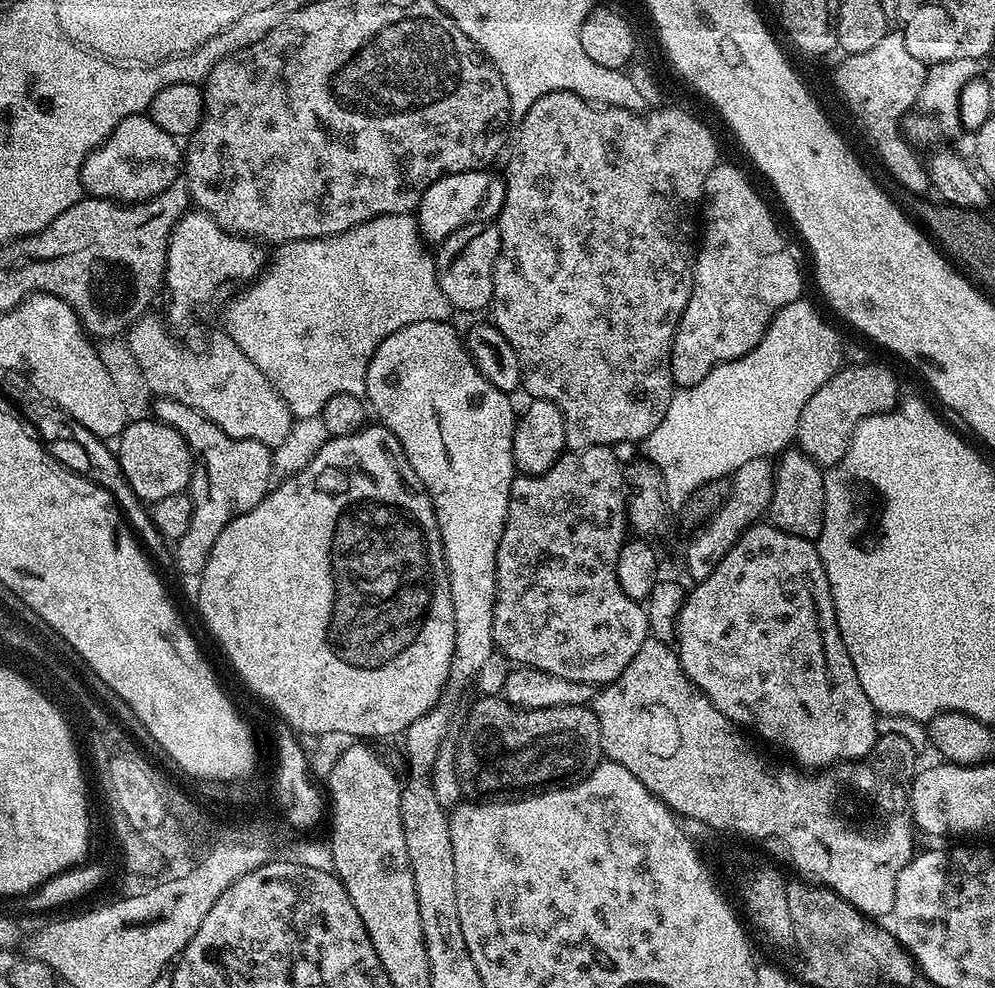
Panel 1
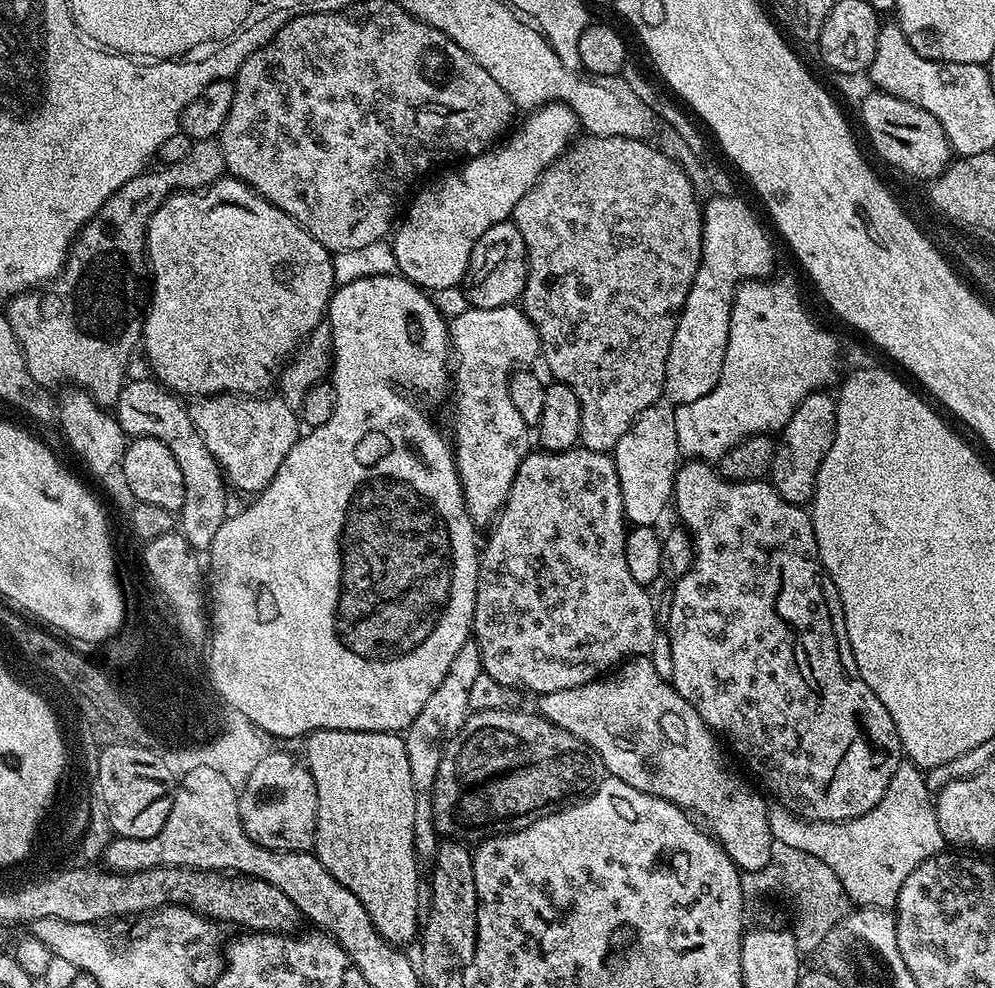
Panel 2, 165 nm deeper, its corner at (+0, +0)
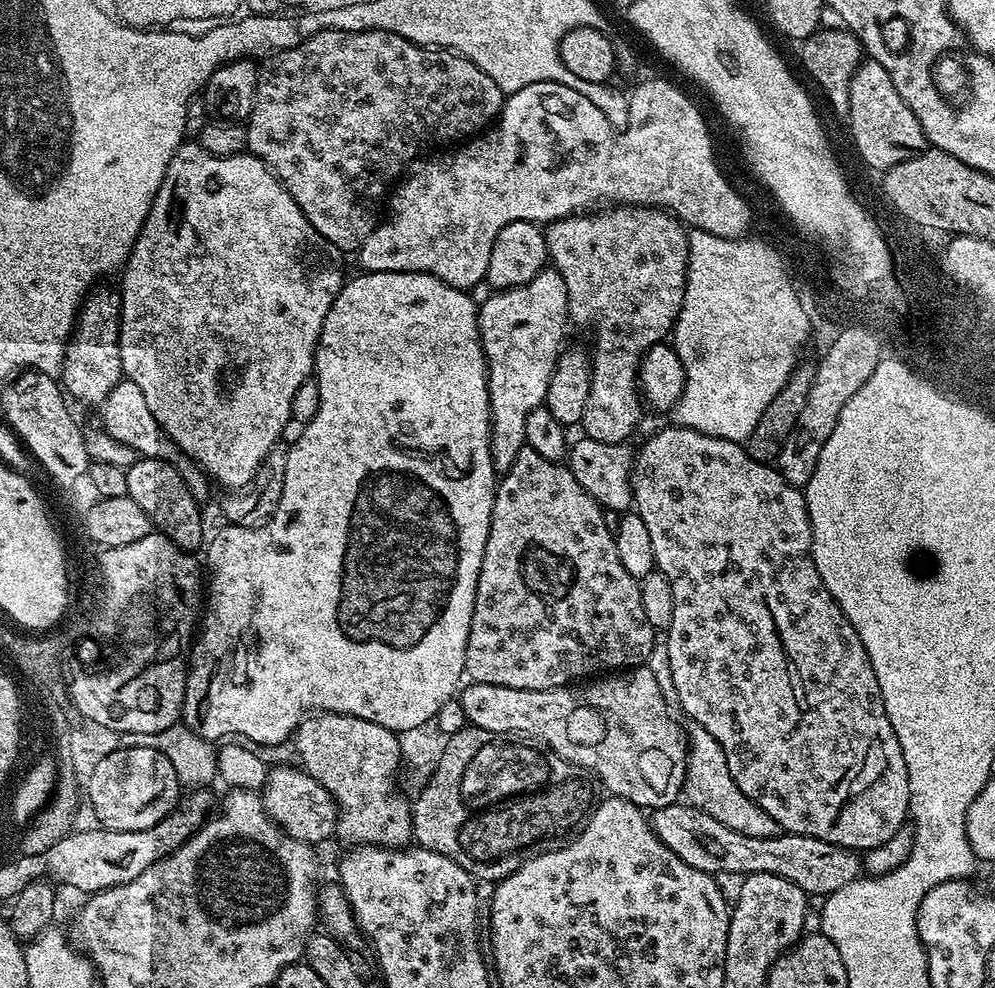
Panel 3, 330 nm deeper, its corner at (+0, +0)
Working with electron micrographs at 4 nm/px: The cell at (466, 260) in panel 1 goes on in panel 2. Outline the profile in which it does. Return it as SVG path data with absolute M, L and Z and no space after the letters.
M511 219L503 220L490 226L490 230L486 230L486 234L482 234L478 242L474 242L462 291L473 308L515 305L524 295L527 273L526 242L522 242L522 234L518 234L518 226L512 223Z

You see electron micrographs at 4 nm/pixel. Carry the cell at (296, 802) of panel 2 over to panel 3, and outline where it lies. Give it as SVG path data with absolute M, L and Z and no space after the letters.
M296 766L271 767L262 787L262 795L268 815L292 838L316 846L318 842L333 837L338 815L336 802L326 788L316 779L310 778L303 769Z

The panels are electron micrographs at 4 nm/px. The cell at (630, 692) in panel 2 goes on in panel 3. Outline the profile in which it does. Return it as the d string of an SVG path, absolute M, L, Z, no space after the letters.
M641 666L627 670L617 671L615 674L605 675L603 678L592 678L587 682L577 683L575 686L565 686L563 688L551 688L550 690L514 690L510 686L494 686L493 684L469 683L459 693L458 701L463 719L473 728L496 732L499 736L512 738L529 738L537 736L541 745L547 746L551 751L557 752L559 756L564 756L570 762L578 766L589 769L597 781L602 785L605 793L621 796L623 800L629 800L632 804L645 810L655 810L660 807L670 806L681 799L684 787L684 775L686 774L686 762L688 761L688 742L684 734L681 721L676 721L672 717L672 712L668 709L668 700L664 697L664 692L660 689L660 680L651 672L651 667Z

